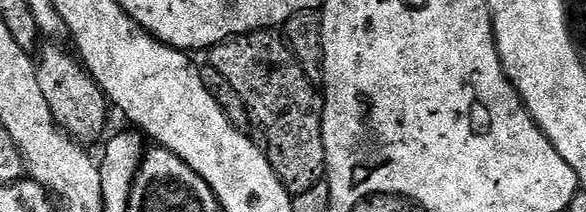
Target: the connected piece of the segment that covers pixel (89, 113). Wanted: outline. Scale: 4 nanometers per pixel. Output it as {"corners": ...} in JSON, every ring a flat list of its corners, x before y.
{"corners":[[47,42,44,45,43,49,38,49,39,56,37,52,35,73,37,82,41,82,41,94,45,94,45,102,49,102,53,118,64,132,68,132,84,146,92,146,99,139,102,141,103,131,107,128,107,112,109,113,107,95,87,73,87,67,74,51,66,52,59,42]]}

